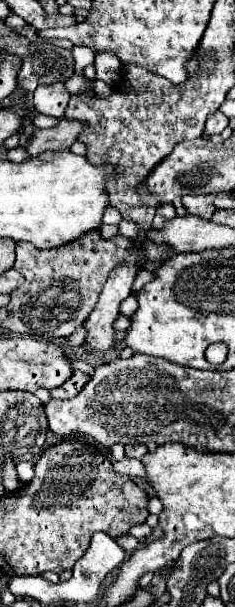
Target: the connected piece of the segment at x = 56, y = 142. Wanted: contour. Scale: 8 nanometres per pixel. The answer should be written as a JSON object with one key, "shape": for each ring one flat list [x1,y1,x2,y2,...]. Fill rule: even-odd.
{"shape":[[61,118,55,128,35,130,31,138,25,142,25,150,31,158,39,156,45,150,67,150,83,130,85,130,85,124,77,124,77,120,71,122]]}

